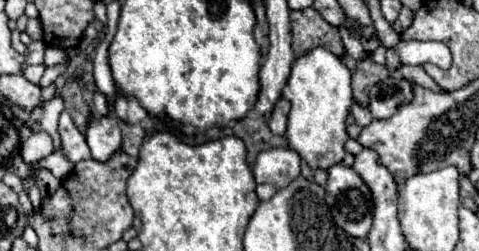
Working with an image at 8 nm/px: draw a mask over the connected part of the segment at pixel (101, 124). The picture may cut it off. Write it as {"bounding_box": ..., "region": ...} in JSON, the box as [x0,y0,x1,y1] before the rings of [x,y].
{"bounding_box":[84,116,122,162],"region":[[[114,116],[92,118],[84,130],[84,138],[92,158],[98,162],[106,162],[118,148],[122,148],[122,134]]]}

